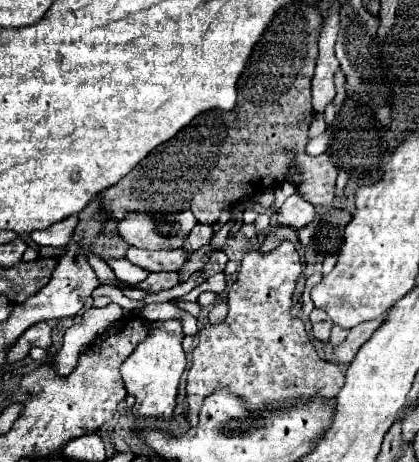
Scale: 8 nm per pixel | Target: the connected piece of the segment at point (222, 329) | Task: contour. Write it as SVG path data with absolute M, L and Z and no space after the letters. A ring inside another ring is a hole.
M282 242L274 252L260 254L258 250L248 250L242 258L240 272L234 284L228 290L228 316L224 322L212 326L206 324L198 334L192 350L192 366L188 370L186 380L186 398L188 398L188 420L190 426L198 420L198 408L202 400L216 392L218 388L228 388L236 396L246 400L246 408L290 408L290 404L298 404L298 400L310 400L310 396L326 396L336 398L336 392L344 386L344 370L328 360L320 360L316 354L304 322L290 314L292 292L296 278L302 272L300 256L294 250L292 242Z

